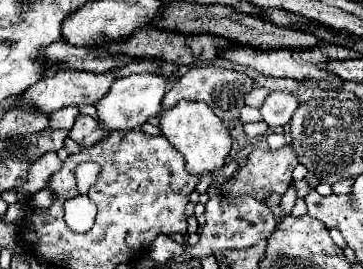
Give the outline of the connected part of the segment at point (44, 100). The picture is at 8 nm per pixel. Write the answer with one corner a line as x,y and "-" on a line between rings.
57,71
49,79
37,81
21,99
31,101
39,111
51,115
61,107
97,103
109,91
115,81
115,71
109,73
85,73
85,71

